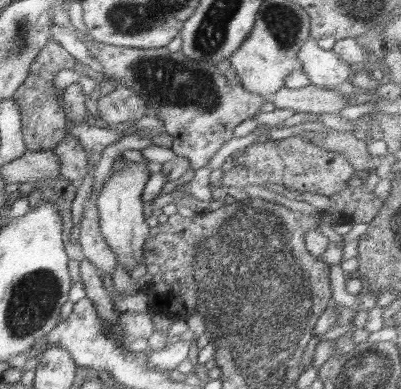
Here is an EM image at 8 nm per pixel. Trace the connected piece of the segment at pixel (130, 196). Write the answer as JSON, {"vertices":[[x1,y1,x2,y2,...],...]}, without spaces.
{"vertices":[[120,158,127,165,125,169,108,175,99,189,96,206,99,210,101,234,114,253,117,253,118,264,124,266,128,273,139,271,143,265,142,254,150,227,145,222,145,202,142,201,145,185,148,183,151,171,147,169,145,159,140,162,129,162]]}

